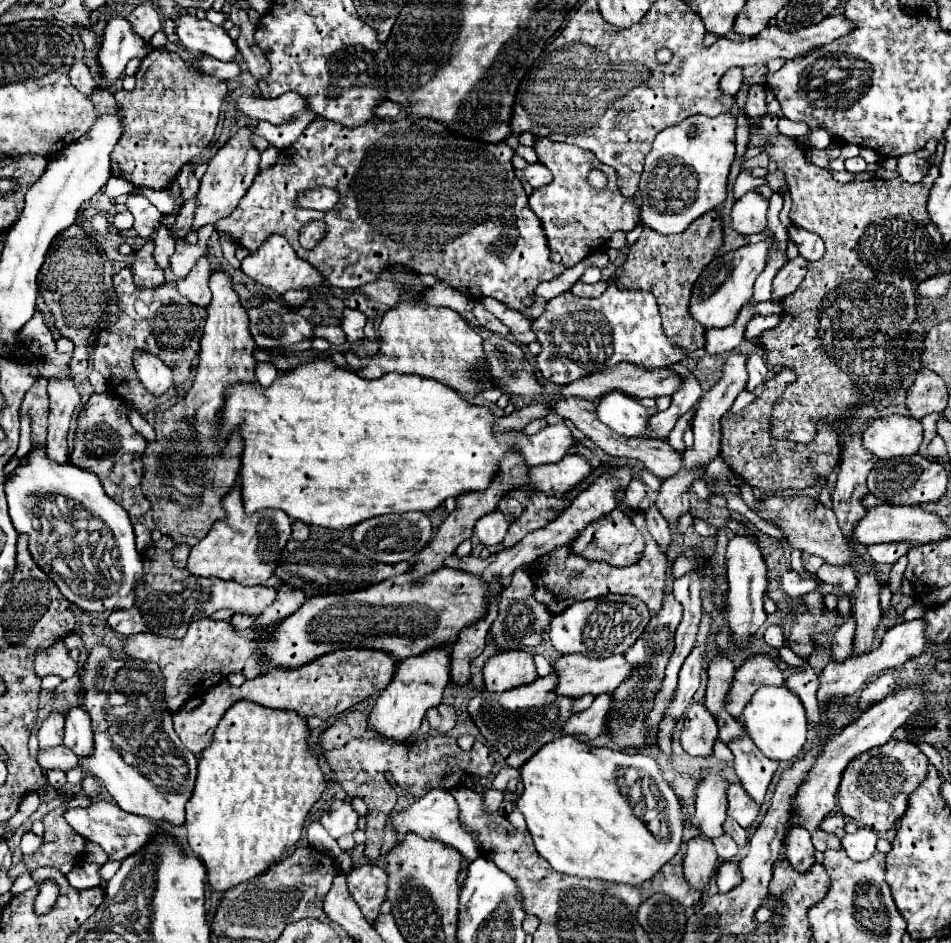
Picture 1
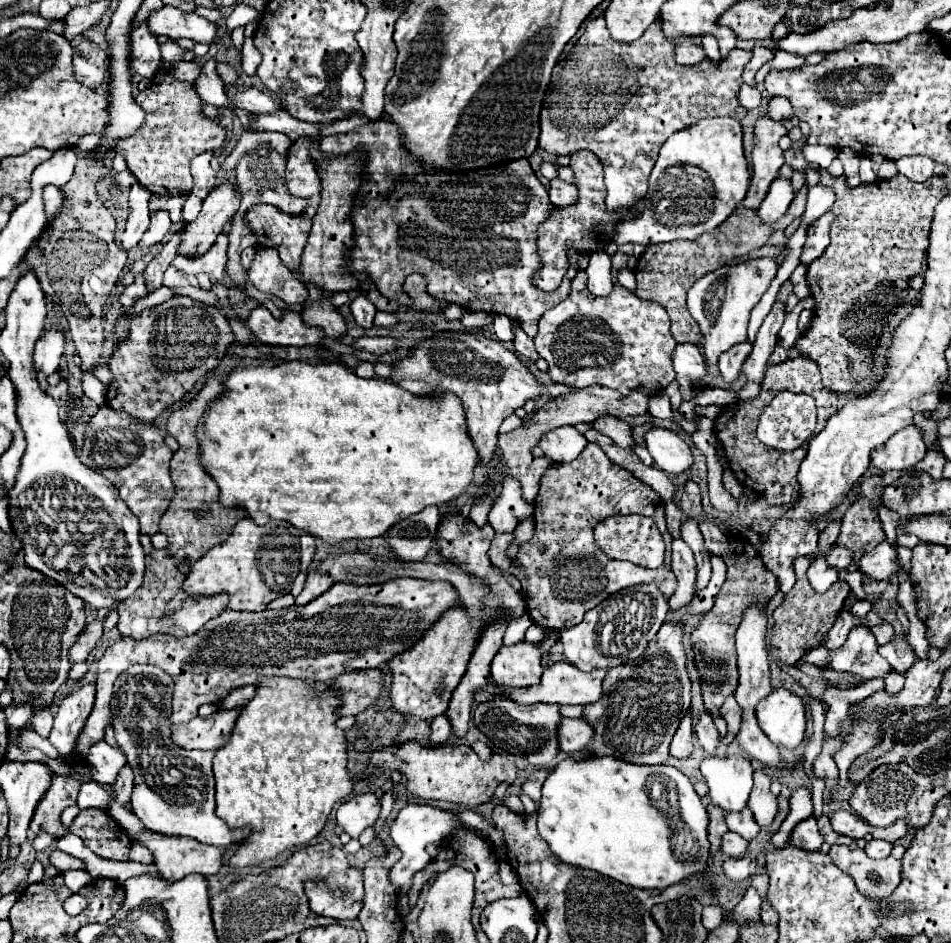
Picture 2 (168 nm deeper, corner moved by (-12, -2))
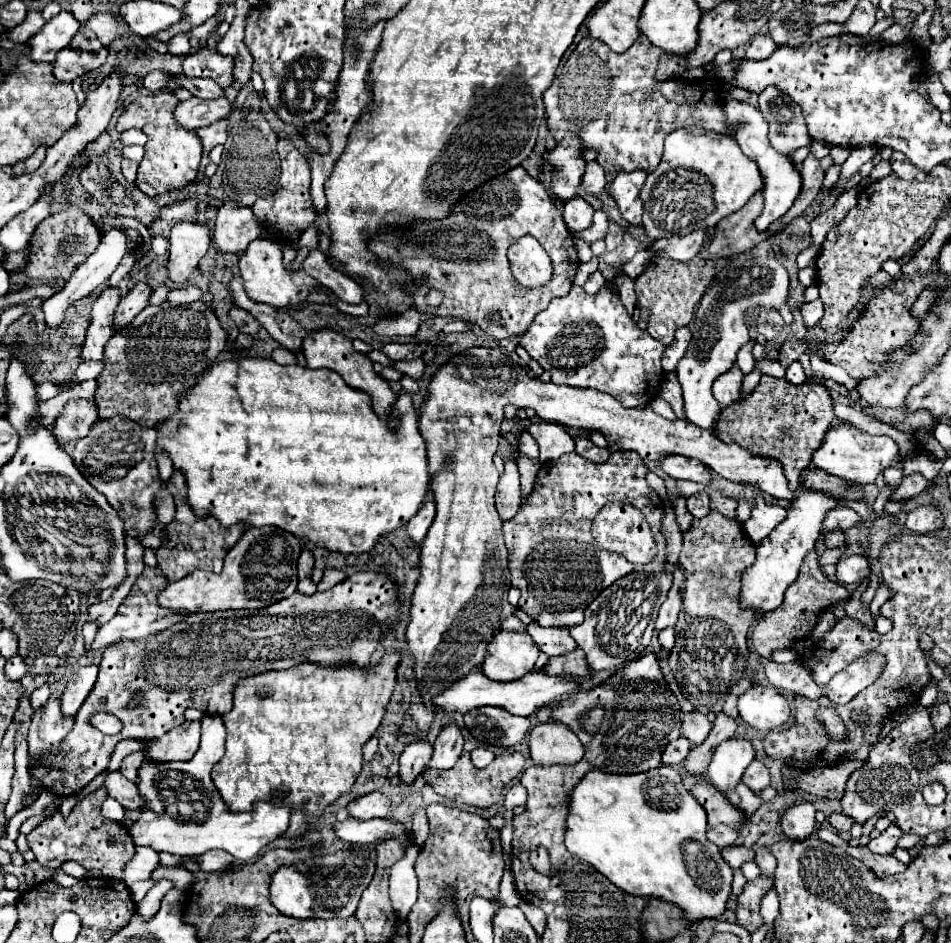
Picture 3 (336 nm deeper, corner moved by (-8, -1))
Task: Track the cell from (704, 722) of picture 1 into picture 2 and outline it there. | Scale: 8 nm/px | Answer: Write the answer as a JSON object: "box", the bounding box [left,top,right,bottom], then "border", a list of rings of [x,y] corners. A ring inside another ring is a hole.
{"box":[695,712,721,756],"border":[[[705,712],[705,714],[699,716],[699,720],[695,724],[695,734],[697,734],[697,740],[699,740],[701,748],[709,756],[713,756],[715,750],[717,750],[717,744],[721,742],[721,736],[719,736],[719,732],[717,732],[717,728],[715,728],[713,718],[711,718],[709,712]]]}

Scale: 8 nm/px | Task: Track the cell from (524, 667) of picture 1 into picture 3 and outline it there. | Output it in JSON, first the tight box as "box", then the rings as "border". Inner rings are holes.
{"box":[481,629,539,681],"border":[[[499,629],[489,643],[481,669],[493,681],[519,679],[533,669],[537,655],[539,647],[527,631]]]}

